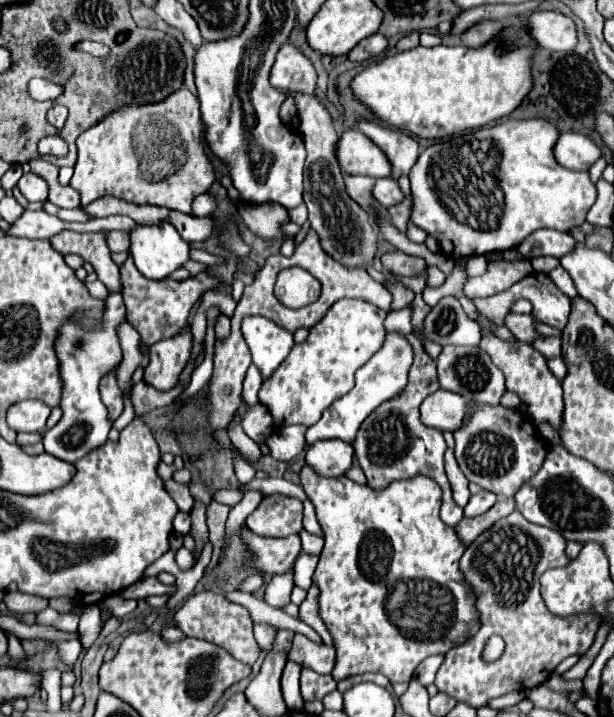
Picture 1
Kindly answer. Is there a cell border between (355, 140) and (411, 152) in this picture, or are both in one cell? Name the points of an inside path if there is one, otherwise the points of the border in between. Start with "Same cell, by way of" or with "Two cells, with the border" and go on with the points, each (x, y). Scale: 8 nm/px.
Two cells, with the border (357, 128), (386, 154), (387, 161), (391, 166), (390, 177)

